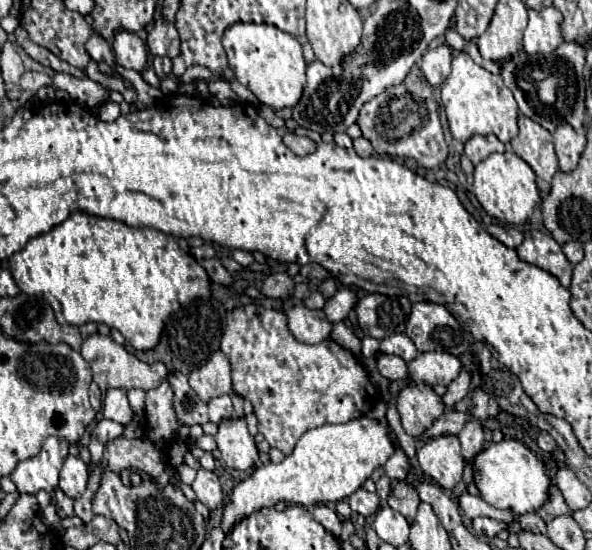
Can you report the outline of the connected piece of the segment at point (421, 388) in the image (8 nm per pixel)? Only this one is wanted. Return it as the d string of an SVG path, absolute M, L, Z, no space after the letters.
M421 382L401 390L401 394L397 396L397 410L405 432L417 438L427 428L431 428L431 424L443 414L445 406L441 398Z

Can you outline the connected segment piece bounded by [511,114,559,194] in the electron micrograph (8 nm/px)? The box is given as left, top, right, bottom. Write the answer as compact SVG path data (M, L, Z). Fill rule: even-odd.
M519 116L519 134L511 140L513 152L523 158L537 174L537 188L547 194L551 178L559 170L557 156L553 150L553 136L527 116Z

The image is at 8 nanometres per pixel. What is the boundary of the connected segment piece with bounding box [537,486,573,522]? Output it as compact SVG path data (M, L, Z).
M553 486L553 488L551 488L551 498L547 500L547 506L543 506L543 510L539 510L537 514L539 514L545 522L551 522L553 518L557 518L557 516L561 516L561 514L573 514L573 510L565 504L561 492Z

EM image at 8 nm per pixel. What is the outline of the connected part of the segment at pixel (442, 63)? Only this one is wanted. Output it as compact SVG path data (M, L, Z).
M445 44L423 54L421 70L431 86L441 86L447 80L447 76L451 74L451 58L451 48Z

